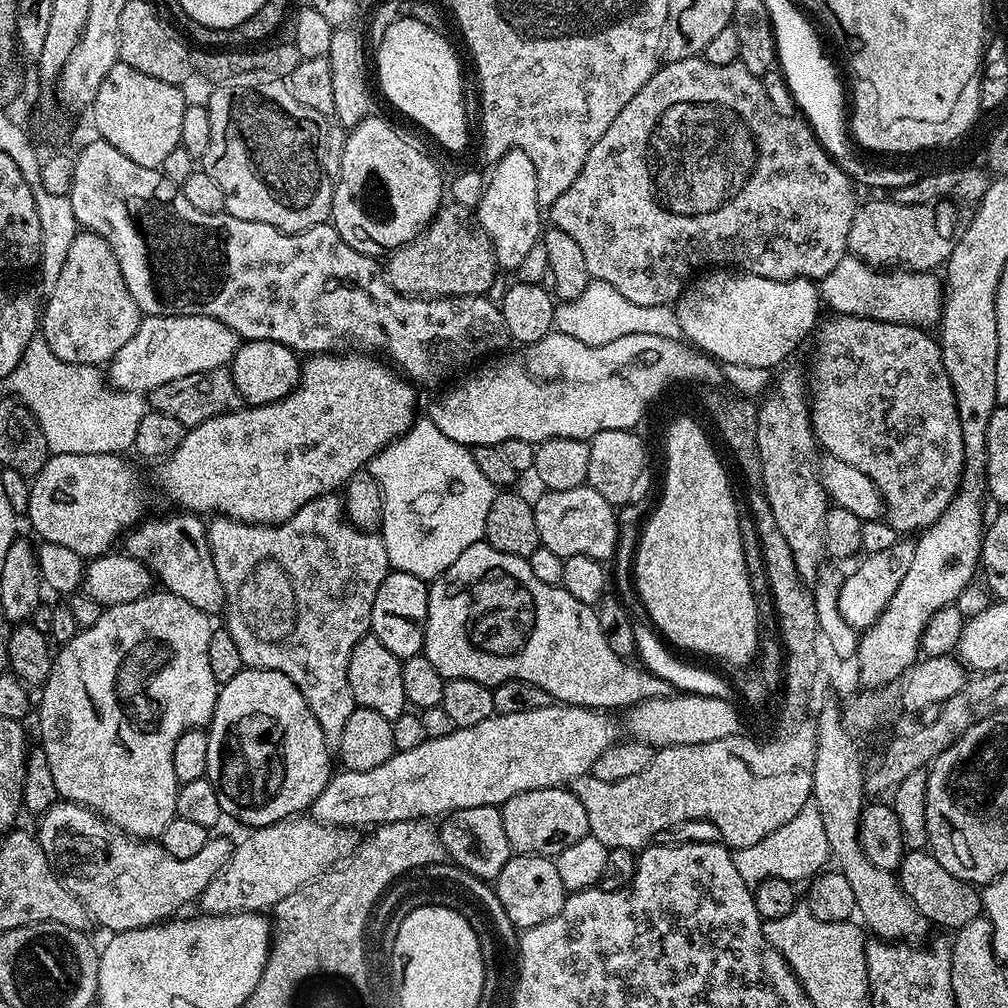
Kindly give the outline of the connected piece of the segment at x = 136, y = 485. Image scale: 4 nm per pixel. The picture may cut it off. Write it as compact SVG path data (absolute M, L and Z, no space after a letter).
M52 454L42 470L30 480L26 519L45 544L67 546L85 558L113 551L122 534L145 519L144 488L140 476L123 455Z

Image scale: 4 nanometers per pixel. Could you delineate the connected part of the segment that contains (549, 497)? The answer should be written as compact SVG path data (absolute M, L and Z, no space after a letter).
M590 487L574 490L545 491L544 496L534 500L534 522L538 522L538 534L542 547L554 550L559 556L586 554L586 558L594 558L601 562L616 552L616 539L620 532L616 529L617 509L598 490Z

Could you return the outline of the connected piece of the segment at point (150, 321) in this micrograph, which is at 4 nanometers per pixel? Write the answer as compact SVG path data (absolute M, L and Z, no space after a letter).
M202 314L193 316L144 316L138 330L118 354L107 365L106 376L111 387L121 392L138 392L147 394L166 382L174 382L174 378L186 378L186 374L202 374L213 372L216 368L231 365L234 354L241 346L241 339L230 326L218 322L218 318L210 318Z

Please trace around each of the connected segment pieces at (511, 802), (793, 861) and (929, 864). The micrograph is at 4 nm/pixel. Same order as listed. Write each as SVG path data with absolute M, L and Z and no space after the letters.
M567 787L539 788L514 794L502 805L502 826L513 853L522 856L555 858L566 846L574 846L583 836L589 835L588 819L582 802Z
M809 802L806 806L802 806L798 814L794 814L794 818L790 818L790 822L766 834L766 838L754 842L754 846L735 849L734 866L738 868L738 874L742 874L742 878L749 886L761 884L766 878L782 878L796 882L799 881L799 876L811 877L817 870L825 867L825 853L822 850L827 847L822 814L818 814L815 802Z
M905 851L898 869L898 879L902 890L914 902L914 906L926 919L929 925L955 930L966 926L966 922L974 922L974 918L982 915L982 892L975 884L968 884L962 878L950 874L934 858L931 851Z

